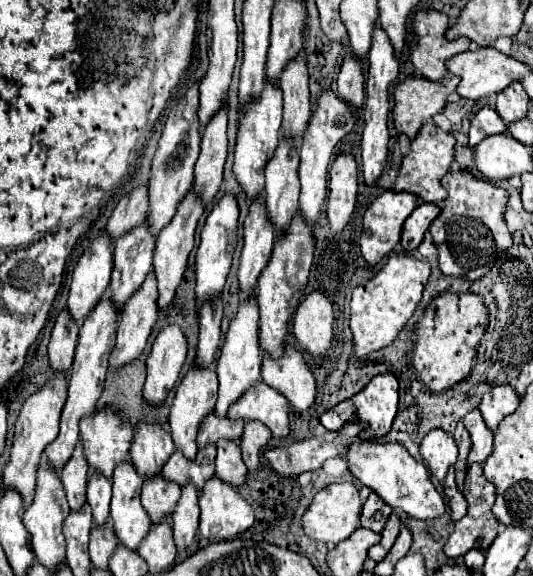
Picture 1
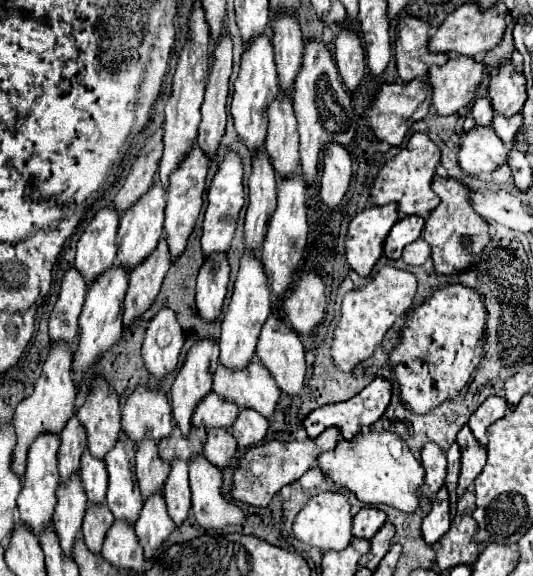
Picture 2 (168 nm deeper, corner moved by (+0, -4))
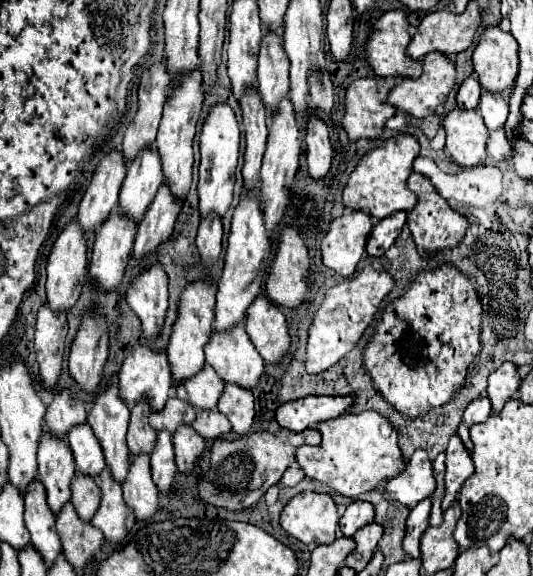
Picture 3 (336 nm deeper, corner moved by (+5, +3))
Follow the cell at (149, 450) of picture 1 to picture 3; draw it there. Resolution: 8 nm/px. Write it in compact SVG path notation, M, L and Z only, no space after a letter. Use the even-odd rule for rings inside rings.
M135 345L131 349L129 357L123 361L123 367L119 371L119 397L123 399L123 403L133 407L137 401L147 399L151 411L157 413L159 409L165 407L167 397L169 397L169 389L171 389L171 371L169 371L167 355L151 351L145 345Z

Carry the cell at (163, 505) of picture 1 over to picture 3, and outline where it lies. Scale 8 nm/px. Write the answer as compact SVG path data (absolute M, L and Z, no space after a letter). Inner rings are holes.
M139 401L131 409L131 421L129 421L129 433L127 433L127 447L133 457L137 455L149 455L155 447L157 431L149 425L149 405L147 401Z

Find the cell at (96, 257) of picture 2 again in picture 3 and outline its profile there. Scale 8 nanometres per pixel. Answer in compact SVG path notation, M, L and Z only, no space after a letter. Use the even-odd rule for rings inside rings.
M113 151L101 159L101 163L95 169L95 177L85 191L81 203L77 221L85 235L91 235L93 229L99 229L103 221L111 215L113 207L117 207L119 201L119 189L125 179L127 167L125 157L121 151Z

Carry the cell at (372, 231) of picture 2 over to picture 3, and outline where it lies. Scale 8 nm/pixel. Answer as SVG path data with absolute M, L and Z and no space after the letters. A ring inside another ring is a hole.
M349 211L331 221L331 227L321 241L325 267L343 277L355 273L373 231L371 219L373 217L365 211Z

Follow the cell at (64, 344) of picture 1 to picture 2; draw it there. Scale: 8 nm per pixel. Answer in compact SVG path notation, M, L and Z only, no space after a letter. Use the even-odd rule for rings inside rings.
M68 268L62 284L58 302L50 314L50 338L52 340L68 340L74 342L78 334L78 316L82 312L86 282L76 268Z

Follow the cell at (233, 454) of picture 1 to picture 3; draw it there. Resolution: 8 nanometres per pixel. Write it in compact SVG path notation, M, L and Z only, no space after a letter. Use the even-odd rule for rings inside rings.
M217 409L215 411L199 411L197 419L193 423L193 429L203 437L203 439L219 439L231 433L231 423L227 421L225 415L221 415Z

